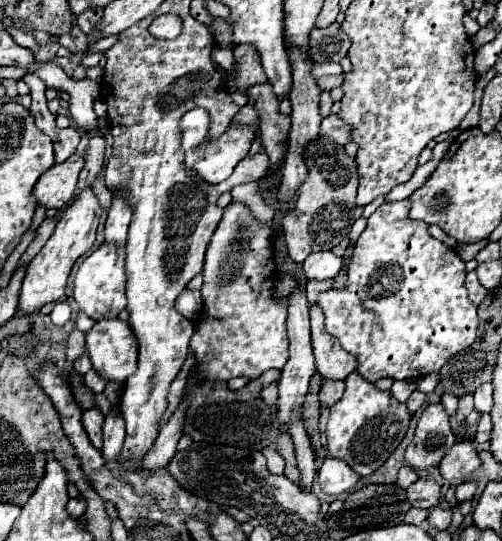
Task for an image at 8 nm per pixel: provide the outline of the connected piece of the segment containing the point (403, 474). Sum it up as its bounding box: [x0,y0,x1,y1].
[397,466,419,488]

